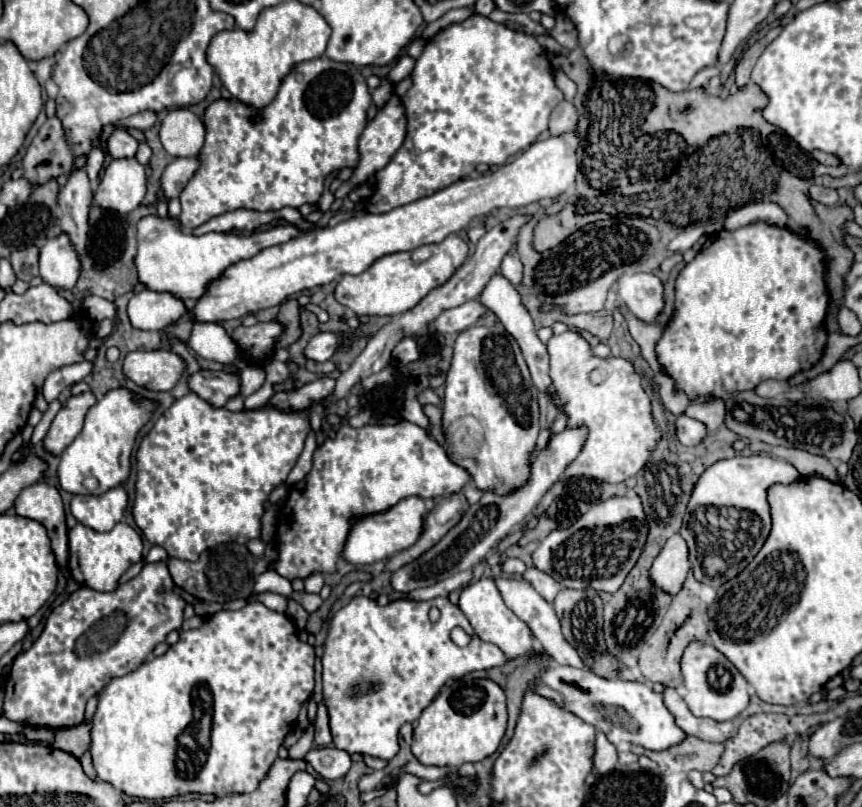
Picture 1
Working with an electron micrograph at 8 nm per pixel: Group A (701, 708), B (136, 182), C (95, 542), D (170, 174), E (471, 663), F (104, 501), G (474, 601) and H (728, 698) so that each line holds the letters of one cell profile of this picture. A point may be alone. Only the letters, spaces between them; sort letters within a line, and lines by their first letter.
A H
B
C
D
E
F
G

